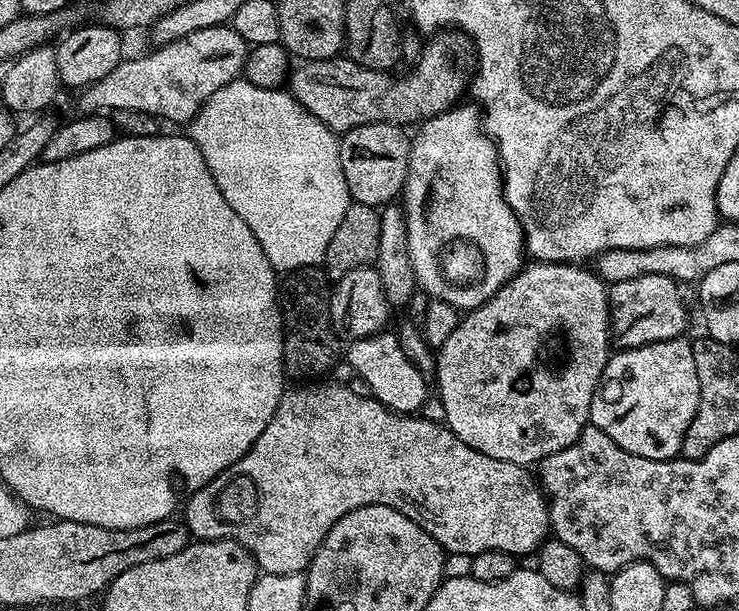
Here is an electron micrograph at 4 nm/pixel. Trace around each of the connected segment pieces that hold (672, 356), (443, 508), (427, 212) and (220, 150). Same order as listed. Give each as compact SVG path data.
M687 339L654 342L637 348L616 350L608 357L608 365L600 379L600 385L590 406L591 427L602 430L622 450L630 454L638 454L638 458L654 458L655 460L675 460L680 456L682 438L698 410L700 387L698 386L698 370L694 366L692 344Z
M312 382L307 386L300 386L304 388L292 388L289 387L285 391L284 397L278 402L278 410L274 410L274 418L270 418L270 422L266 422L266 430L262 430L262 434L258 434L258 438L254 442L254 446L241 458L241 462L244 464L244 472L252 472L252 480L256 480L256 484L260 484L260 516L256 516L256 524L252 524L252 536L244 536L244 547L252 553L252 557L256 560L257 569L261 573L269 572L270 574L294 574L295 572L304 572L308 567L308 563L312 561L313 554L318 550L320 543L326 538L326 534L331 530L333 526L338 522L338 518L342 518L346 514L350 514L350 510L358 510L362 506L370 506L371 504L381 504L382 506L390 506L394 510L398 510L402 514L406 514L406 518L410 518L414 522L418 522L418 526L422 526L422 530L426 530L426 534L430 534L434 539L439 542L440 547L444 549L445 553L457 552L458 554L468 554L472 557L482 554L482 550L502 550L506 554L517 558L523 558L523 556L531 557L533 553L539 549L540 545L550 536L550 525L548 522L548 505L546 503L546 497L538 483L537 477L532 476L527 467L522 464L515 464L514 462L502 462L502 458L490 458L486 454L482 454L478 450L474 450L470 446L466 446L466 442L462 442L462 438L458 438L453 432L448 429L443 423L437 422L435 424L432 420L416 420L415 415L401 414L399 412L390 412L386 406L382 406L376 400L372 399L371 395L363 394L359 396L355 392L355 387L345 386L335 382Z
M468 104L462 108L453 106L419 125L420 133L410 140L412 149L402 193L406 238L416 283L431 299L450 302L450 306L457 310L482 306L507 280L521 271L526 260L524 231L504 197L496 146L482 127L479 107Z
M243 78L232 80L226 86L222 86L222 90L212 95L190 122L191 128L190 139L195 142L200 151L200 157L206 158L206 167L210 170L214 182L218 182L218 190L222 190L222 198L226 198L226 202L230 202L230 210L234 210L234 214L238 214L238 218L242 218L242 222L250 226L250 234L258 238L262 246L262 254L270 258L270 266L275 268L277 273L287 274L296 272L300 268L315 268L323 265L326 246L330 246L330 238L334 238L334 230L338 230L338 222L342 222L342 214L346 214L349 204L353 203L350 190L346 186L346 174L342 174L340 141L337 133L327 128L318 118L314 118L310 110L306 110L293 98L291 91L254 86L249 80Z

